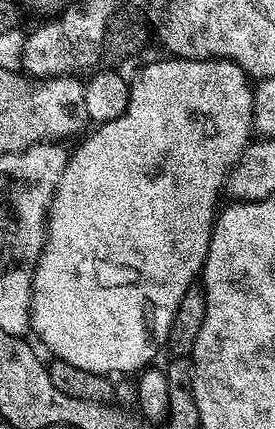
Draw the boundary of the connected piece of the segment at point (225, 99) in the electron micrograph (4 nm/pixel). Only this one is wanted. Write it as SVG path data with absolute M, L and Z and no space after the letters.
M169 57L152 59L145 65L148 66L141 71L140 78L136 82L134 80L131 82L128 106L123 115L113 121L97 124L93 128L96 130L92 134L89 132L79 142L81 145L76 150L74 148L71 150L66 167L62 171L62 179L58 179L52 205L48 209L44 249L40 253L40 262L32 276L31 332L33 334L36 332L40 336L41 343L53 353L51 356L55 360L74 363L74 367L82 371L94 371L105 375L132 372L135 374L137 371L147 370L155 362L152 360L155 359L160 345L169 342L179 305L182 304L187 289L197 284L204 267L208 244L212 238L214 218L218 213L216 196L222 193L233 165L240 160L254 133L252 124L254 89L248 74L239 69L233 61Z

